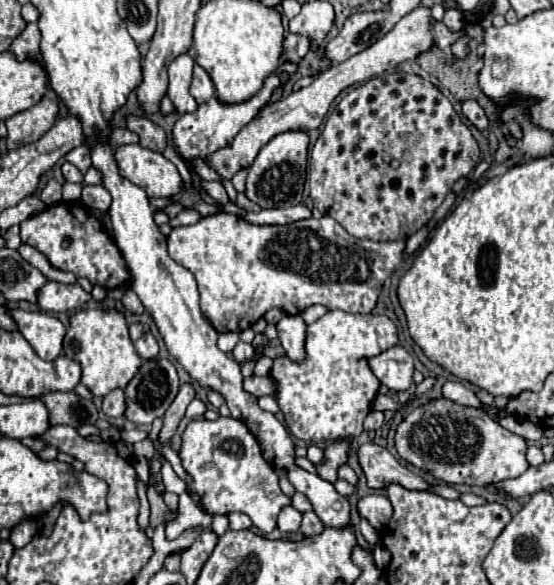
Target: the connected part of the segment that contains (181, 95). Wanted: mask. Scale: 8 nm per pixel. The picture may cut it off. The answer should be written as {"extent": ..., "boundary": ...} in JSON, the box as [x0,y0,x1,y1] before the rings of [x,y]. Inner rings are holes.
{"extent":[167,55,197,113],"boundary":[[[177,55],[169,63],[169,89],[167,95],[173,101],[175,109],[179,113],[193,113],[197,109],[197,101],[189,93],[191,73],[193,73],[195,61],[189,55]]]}

